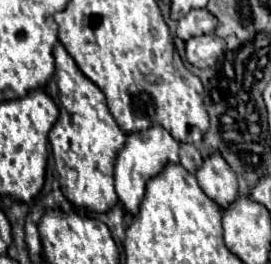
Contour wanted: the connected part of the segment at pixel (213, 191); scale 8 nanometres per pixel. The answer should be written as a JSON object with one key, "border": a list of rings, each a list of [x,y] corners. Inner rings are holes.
{"border":[[[211,152],[197,170],[197,182],[203,192],[215,200],[221,208],[227,208],[237,198],[237,176],[231,172],[231,166],[219,156],[219,152]]]}

